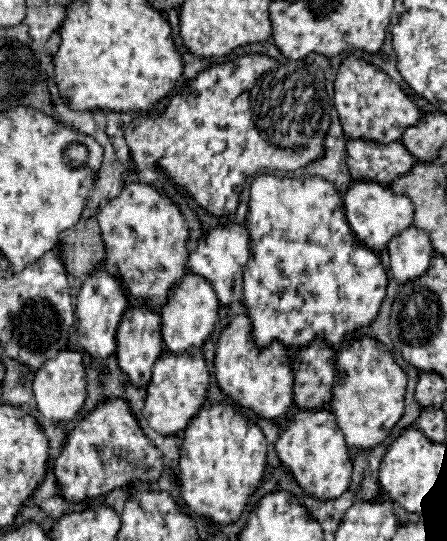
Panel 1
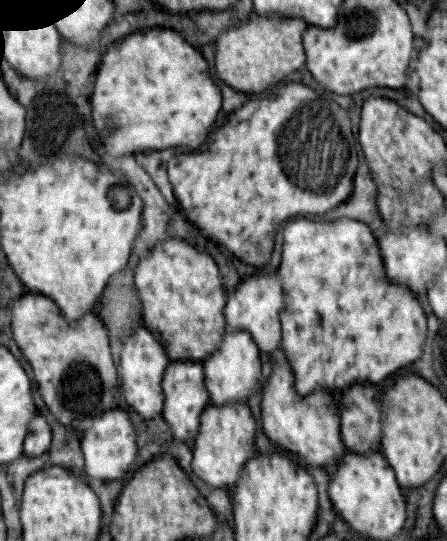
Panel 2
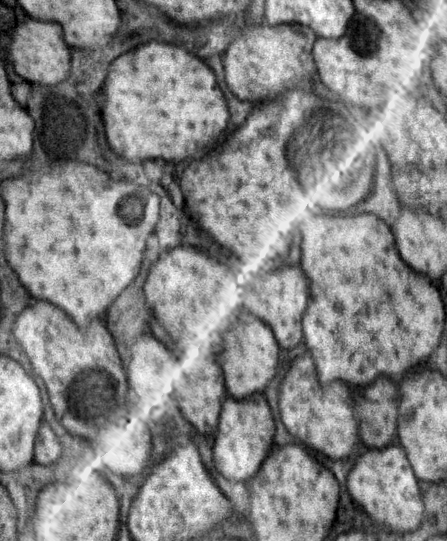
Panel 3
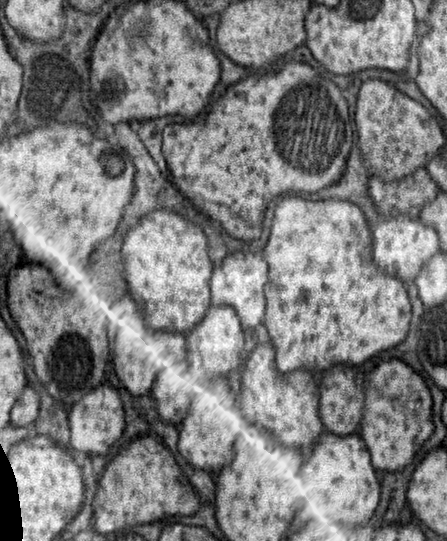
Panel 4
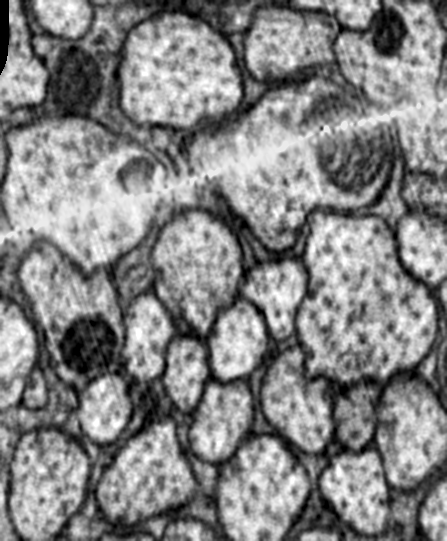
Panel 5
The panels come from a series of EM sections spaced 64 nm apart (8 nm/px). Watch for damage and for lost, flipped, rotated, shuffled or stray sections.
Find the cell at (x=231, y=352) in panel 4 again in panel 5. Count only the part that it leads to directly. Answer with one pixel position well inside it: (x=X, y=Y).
(x=240, y=339)

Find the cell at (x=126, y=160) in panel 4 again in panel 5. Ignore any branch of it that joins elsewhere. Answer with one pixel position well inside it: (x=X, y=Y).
(x=73, y=194)

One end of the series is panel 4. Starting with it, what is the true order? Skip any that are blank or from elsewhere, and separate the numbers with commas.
4, 2, 1, 3, 5

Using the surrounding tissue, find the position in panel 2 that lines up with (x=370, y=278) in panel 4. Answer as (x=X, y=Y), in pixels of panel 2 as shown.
(x=383, y=297)

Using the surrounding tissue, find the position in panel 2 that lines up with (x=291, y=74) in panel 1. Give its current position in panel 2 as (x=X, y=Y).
(x=314, y=116)

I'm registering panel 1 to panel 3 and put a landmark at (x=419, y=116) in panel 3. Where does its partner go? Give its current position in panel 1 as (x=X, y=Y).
(x=375, y=81)

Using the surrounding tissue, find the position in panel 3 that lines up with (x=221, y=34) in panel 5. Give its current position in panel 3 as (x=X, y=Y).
(x=198, y=59)

